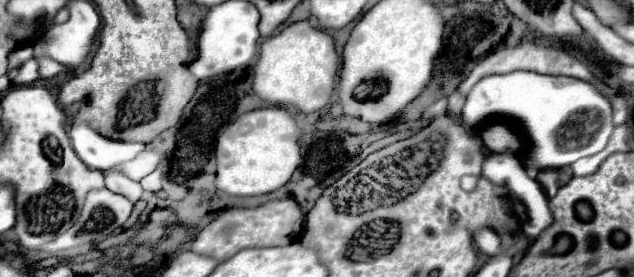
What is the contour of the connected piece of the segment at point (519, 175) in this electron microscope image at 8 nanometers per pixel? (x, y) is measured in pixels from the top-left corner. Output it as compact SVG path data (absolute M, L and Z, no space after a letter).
M488 154L484 162L484 176L494 184L510 188L522 200L528 210L528 222L522 226L526 236L536 240L546 228L552 226L554 218L548 206L548 196L544 188L524 172L518 158Z

